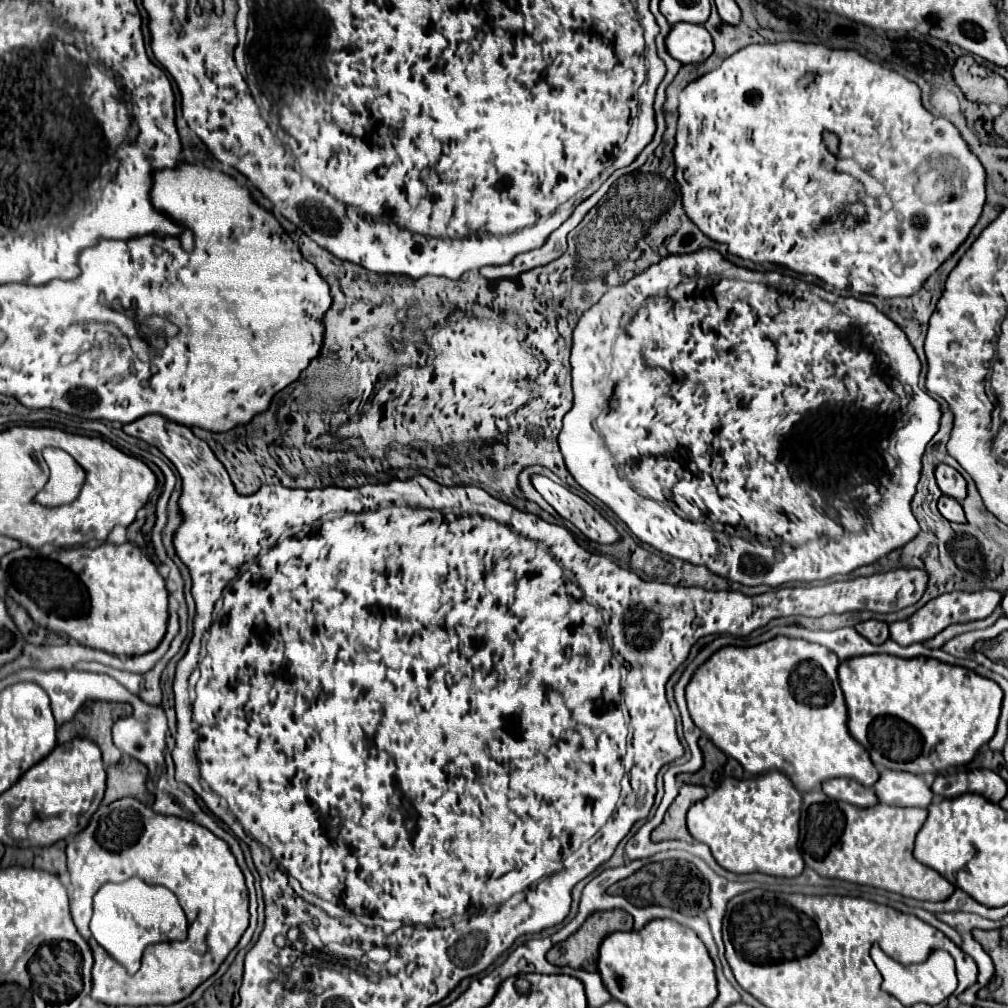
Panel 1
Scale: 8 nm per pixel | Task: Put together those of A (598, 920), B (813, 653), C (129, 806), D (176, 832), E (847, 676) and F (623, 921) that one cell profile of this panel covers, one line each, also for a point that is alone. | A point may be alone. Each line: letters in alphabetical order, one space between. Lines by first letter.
A F
B
C D
E

